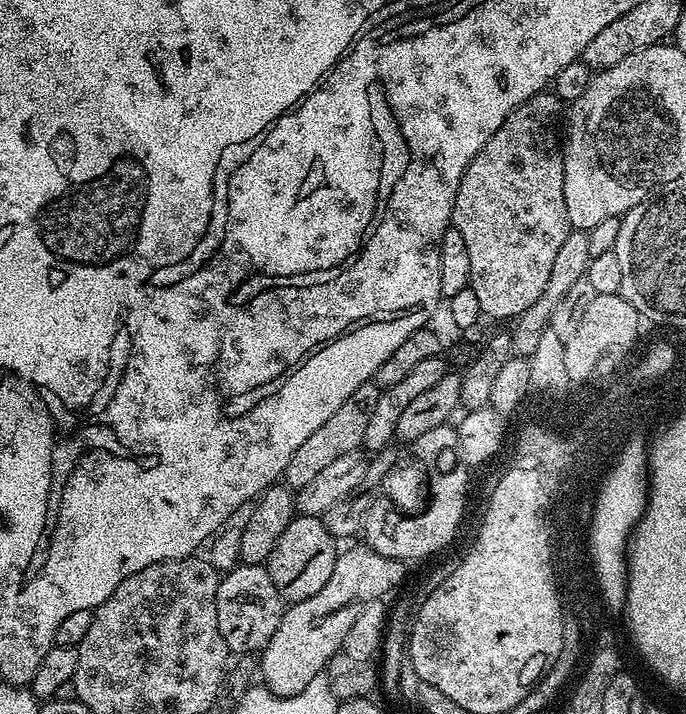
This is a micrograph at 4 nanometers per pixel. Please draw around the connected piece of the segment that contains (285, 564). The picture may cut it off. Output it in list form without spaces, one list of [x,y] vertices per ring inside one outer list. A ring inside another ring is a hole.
[[[297,514],[293,516],[290,526],[282,530],[282,538],[278,538],[278,543],[274,545],[266,562],[270,582],[274,582],[285,603],[305,601],[326,586],[330,574],[334,574],[337,555],[338,541],[330,534],[330,530],[326,530],[323,519]]]

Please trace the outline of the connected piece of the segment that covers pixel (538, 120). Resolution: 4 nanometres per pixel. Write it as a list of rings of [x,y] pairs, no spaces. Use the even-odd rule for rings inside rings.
[[[545,90],[534,94],[529,100],[518,105],[508,115],[506,122],[502,122],[502,126],[498,126],[498,130],[494,130],[490,142],[486,142],[486,146],[482,146],[482,150],[478,150],[478,154],[470,162],[470,166],[466,166],[466,170],[462,174],[462,182],[458,186],[458,194],[454,198],[451,227],[456,228],[458,234],[462,234],[462,239],[466,241],[466,250],[470,254],[468,283],[474,290],[474,295],[478,297],[478,306],[485,317],[493,316],[496,320],[509,319],[508,321],[519,318],[525,312],[533,311],[543,301],[540,299],[543,298],[548,283],[553,283],[554,278],[550,274],[550,269],[554,267],[554,257],[558,255],[558,249],[562,246],[562,242],[566,242],[570,231],[568,215],[566,214],[566,198],[564,197],[564,153],[562,151],[561,128],[562,102],[557,98],[556,93]]]

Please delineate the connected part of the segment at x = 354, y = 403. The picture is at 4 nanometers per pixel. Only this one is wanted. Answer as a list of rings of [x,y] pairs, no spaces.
[[[369,382],[358,386],[358,390],[354,390],[354,394],[350,394],[347,402],[338,406],[338,410],[334,410],[334,414],[330,414],[330,422],[322,422],[322,426],[318,426],[318,430],[314,430],[314,434],[310,434],[310,438],[306,438],[306,442],[302,442],[302,446],[298,446],[298,450],[294,450],[294,458],[290,458],[283,474],[283,483],[293,490],[298,490],[302,486],[306,486],[306,482],[311,482],[325,466],[330,466],[337,458],[342,458],[342,454],[357,451],[364,443],[366,422],[370,418],[370,410],[374,406],[374,402],[380,394],[381,389],[377,388],[375,383]]]

